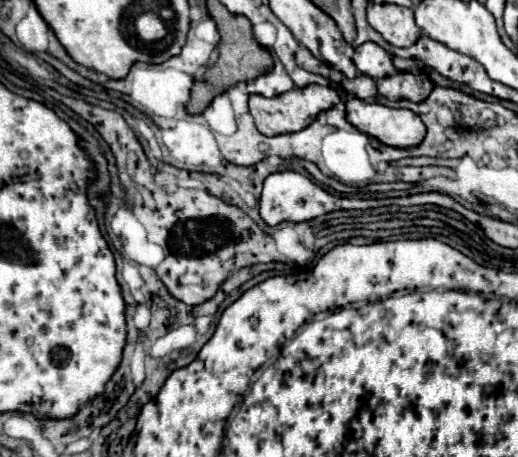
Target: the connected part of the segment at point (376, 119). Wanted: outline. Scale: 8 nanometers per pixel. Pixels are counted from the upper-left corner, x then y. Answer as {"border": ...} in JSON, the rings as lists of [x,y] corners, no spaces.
{"border":[[[352,98],[346,102],[346,118],[360,132],[396,148],[418,146],[426,134],[426,126],[412,110],[396,110],[360,98]]]}

